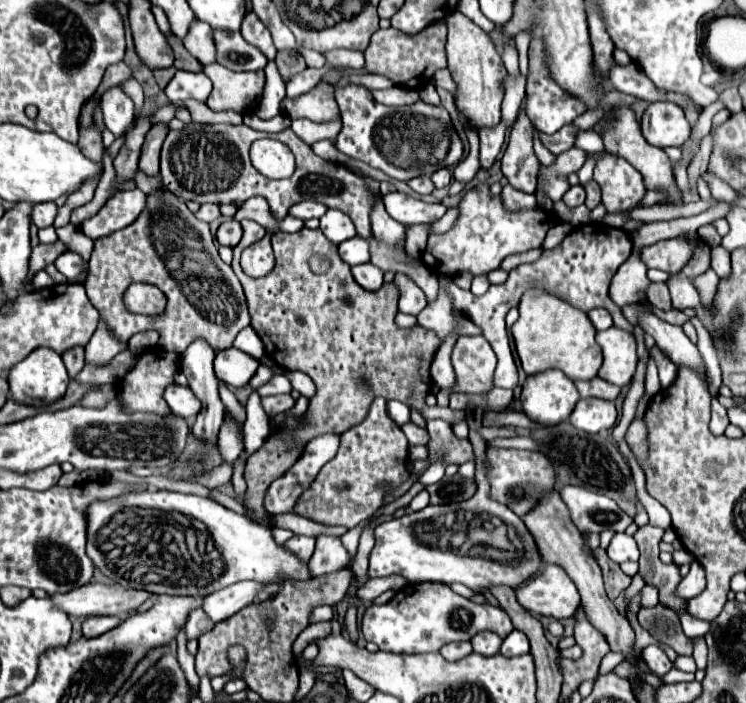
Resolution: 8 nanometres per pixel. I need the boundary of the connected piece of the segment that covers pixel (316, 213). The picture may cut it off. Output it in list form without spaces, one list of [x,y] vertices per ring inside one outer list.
[[[302,201],[302,203],[296,203],[290,207],[290,215],[298,217],[302,221],[308,221],[312,217],[322,217],[326,211],[328,211],[328,207],[324,207],[322,203],[316,203],[316,201]]]

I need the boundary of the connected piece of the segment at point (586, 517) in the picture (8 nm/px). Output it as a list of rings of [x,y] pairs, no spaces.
[[[564,485],[560,497],[570,509],[572,523],[582,533],[600,533],[604,529],[624,531],[632,523],[632,519],[610,497],[592,493],[584,487]]]

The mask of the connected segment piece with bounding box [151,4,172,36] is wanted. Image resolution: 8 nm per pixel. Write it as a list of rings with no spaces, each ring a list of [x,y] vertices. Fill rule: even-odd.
[[[153,4],[151,5],[151,10],[152,10],[152,13],[155,17],[155,21],[160,31],[167,36],[171,35],[172,32],[170,30],[170,24],[169,24],[168,18],[166,17],[166,14],[164,13],[164,11],[160,9],[160,7],[155,6]]]

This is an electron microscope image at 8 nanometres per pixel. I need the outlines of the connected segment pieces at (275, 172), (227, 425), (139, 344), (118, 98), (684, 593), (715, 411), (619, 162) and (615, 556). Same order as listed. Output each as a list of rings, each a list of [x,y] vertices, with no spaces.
[[[256,141],[250,149],[254,167],[272,179],[290,177],[294,173],[294,157],[280,141]]]
[[[232,421],[222,423],[220,435],[218,435],[218,445],[220,445],[224,461],[228,461],[228,463],[232,463],[238,457],[238,453],[242,453],[242,449],[244,449],[242,437],[238,433],[238,427]]]
[[[142,331],[142,333],[136,333],[130,341],[128,341],[128,349],[132,353],[142,353],[150,347],[156,347],[158,345],[158,337],[160,333],[158,331]]]
[[[110,87],[100,97],[100,107],[104,113],[106,127],[116,135],[124,135],[126,127],[134,119],[134,103],[132,99],[122,91],[122,87]]]
[[[692,561],[690,565],[690,573],[680,581],[680,585],[676,587],[674,595],[678,599],[692,599],[696,597],[702,589],[706,587],[706,579],[704,579],[704,571],[702,571],[702,565],[698,561]]]
[[[712,399],[712,421],[710,421],[710,431],[714,435],[722,435],[724,429],[728,427],[728,415],[726,415],[726,407],[718,403],[718,399]]]
[[[600,155],[594,167],[594,181],[602,189],[602,203],[608,211],[632,209],[640,203],[646,189],[642,175],[616,155]]]
[[[616,533],[608,545],[608,557],[616,563],[624,561],[638,561],[638,547],[636,541],[626,533]]]

